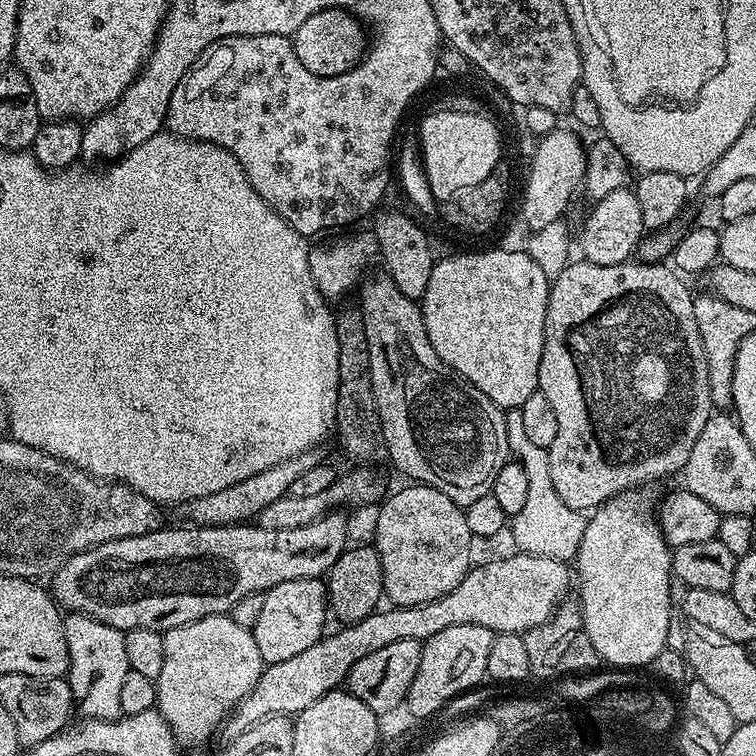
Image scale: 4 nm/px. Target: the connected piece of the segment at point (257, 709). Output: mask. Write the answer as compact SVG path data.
M518 552L516 556L505 558L500 562L489 562L485 565L469 567L468 573L462 578L462 582L458 582L458 586L454 586L454 590L450 590L450 594L442 594L442 598L434 598L434 602L426 602L418 606L406 606L405 608L397 608L395 606L384 606L379 610L369 614L366 618L362 618L357 624L346 624L337 627L337 632L325 634L321 636L318 642L314 642L314 646L309 646L307 650L302 650L302 654L297 654L295 658L290 658L286 662L274 662L267 665L264 672L258 678L258 682L254 686L254 690L250 690L250 694L246 694L246 698L242 698L242 702L232 709L232 715L224 721L222 725L222 736L225 736L225 741L231 742L234 738L238 738L238 734L246 734L246 730L250 730L250 726L254 726L258 722L262 722L262 718L267 716L290 716L295 717L302 710L306 710L310 706L314 706L314 702L318 702L326 694L337 691L347 681L348 672L354 666L354 662L360 661L361 658L366 658L366 654L374 654L374 650L382 650L382 646L390 646L390 642L402 642L403 640L419 640L421 642L434 638L434 634L438 634L438 630L447 630L449 626L486 626L486 630L490 630L493 634L501 632L528 632L534 626L542 626L552 619L552 615L556 613L562 601L569 595L568 592L568 572L570 576L570 568L563 560L555 560L554 558L538 557L534 554Z

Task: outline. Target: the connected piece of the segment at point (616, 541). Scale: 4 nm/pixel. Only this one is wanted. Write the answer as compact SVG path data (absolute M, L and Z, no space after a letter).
M643 487L630 488L626 492L619 492L618 495L610 497L608 501L600 505L587 517L585 533L582 536L581 545L578 546L576 557L574 559L574 572L580 575L580 596L578 603L580 613L584 619L584 629L586 634L590 634L590 642L594 650L600 655L601 661L605 665L610 664L613 669L633 669L640 670L643 664L651 665L656 661L661 651L669 647L668 631L672 628L672 608L674 612L674 600L672 604L672 584L674 577L672 575L672 548L664 541L664 535L660 532L660 526L657 517L654 515L654 500L652 496Z

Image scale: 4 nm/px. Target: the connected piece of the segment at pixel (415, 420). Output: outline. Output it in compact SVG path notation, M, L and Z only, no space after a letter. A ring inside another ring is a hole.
M379 271L373 276L363 277L358 288L358 305L365 323L370 382L373 383L374 402L380 415L386 456L392 459L393 466L402 475L409 476L409 481L428 484L446 494L446 498L454 503L467 506L491 493L494 478L498 478L498 470L509 463L505 409L490 402L490 398L478 390L478 386L459 376L453 368L446 366L446 362L442 362L442 358L438 358L434 346L430 346L419 303L406 298L406 294L394 286L387 271Z

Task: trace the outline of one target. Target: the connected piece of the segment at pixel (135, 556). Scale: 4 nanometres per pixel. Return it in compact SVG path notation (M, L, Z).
M333 510L306 526L294 526L294 530L266 530L255 522L249 522L247 524L226 524L223 528L202 528L199 526L168 528L168 526L161 526L158 531L151 532L150 534L102 542L90 550L74 554L51 577L50 591L61 609L67 610L68 612L81 612L98 622L106 622L106 626L114 626L120 632L125 633L135 628L145 628L146 630L166 633L172 628L186 626L190 622L201 620L207 616L222 616L231 613L234 602L238 602L238 598L246 598L246 594L254 594L255 592L265 593L269 588L278 586L278 582L290 582L298 578L323 577L332 569L334 562L338 562L338 558L344 552L344 549L349 547L348 520L344 516L347 515L343 511Z

